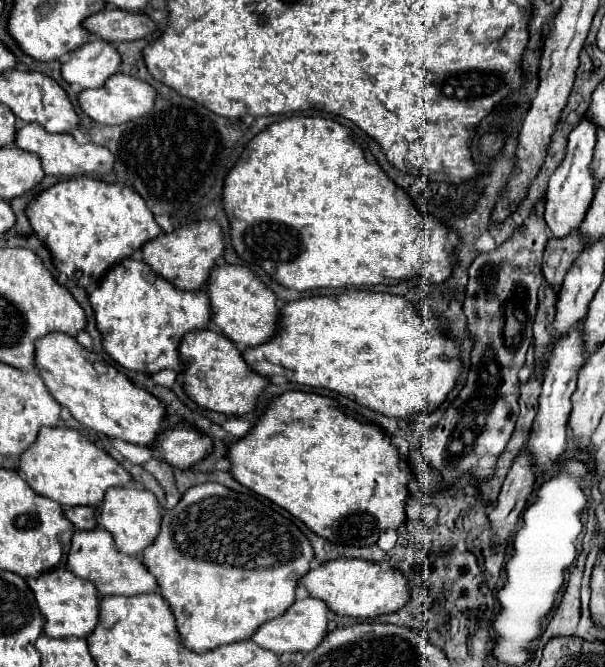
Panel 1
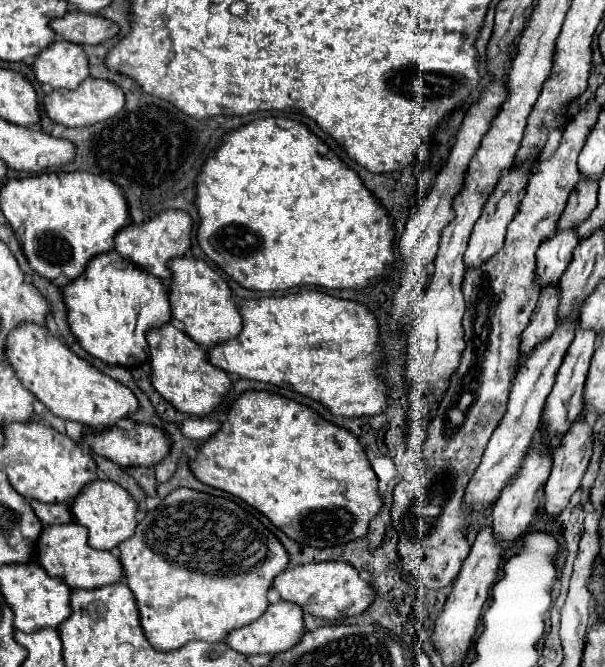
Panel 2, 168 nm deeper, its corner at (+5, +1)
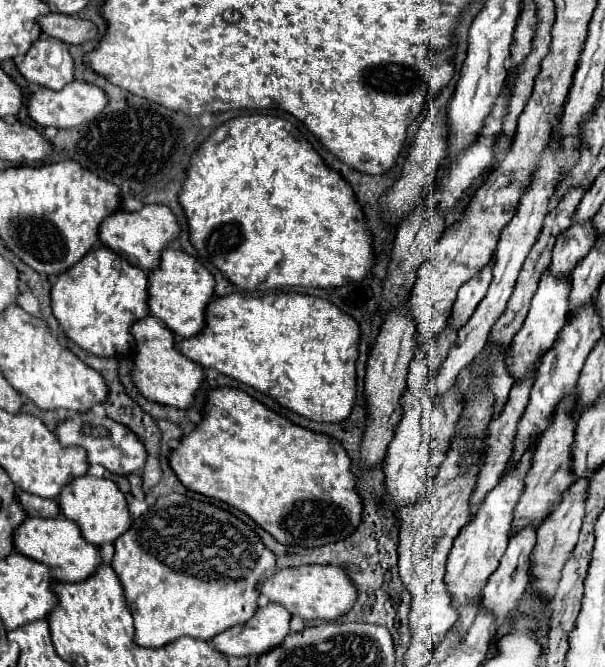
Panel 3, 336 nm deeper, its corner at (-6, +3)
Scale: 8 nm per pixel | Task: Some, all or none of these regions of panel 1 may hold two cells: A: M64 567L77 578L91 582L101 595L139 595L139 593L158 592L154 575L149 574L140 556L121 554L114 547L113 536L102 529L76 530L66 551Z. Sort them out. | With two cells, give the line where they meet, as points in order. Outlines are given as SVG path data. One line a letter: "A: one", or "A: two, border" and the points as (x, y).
A: one

